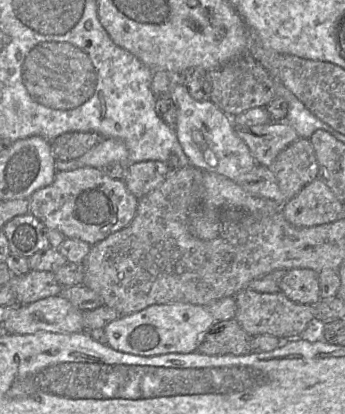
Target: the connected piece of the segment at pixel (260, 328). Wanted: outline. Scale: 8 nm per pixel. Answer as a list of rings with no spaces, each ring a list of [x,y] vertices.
[[[244,288],[235,295],[235,300],[237,311],[234,318],[252,336],[269,334],[283,340],[291,340],[315,328],[314,305],[298,304],[280,291],[261,293]]]

